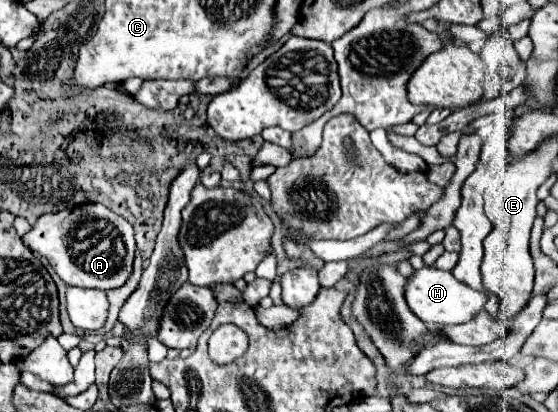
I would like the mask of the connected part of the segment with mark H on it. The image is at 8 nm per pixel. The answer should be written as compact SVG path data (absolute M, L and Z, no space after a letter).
M424 267L414 271L406 283L406 303L408 307L428 325L440 329L442 325L460 325L474 319L476 313L484 309L486 295L482 291L470 289L466 283L458 281L450 271L440 271L436 267Z

